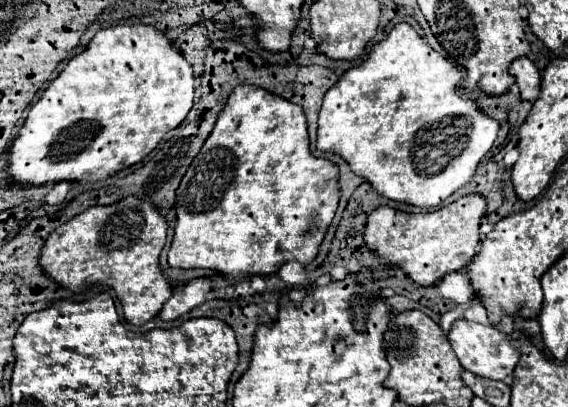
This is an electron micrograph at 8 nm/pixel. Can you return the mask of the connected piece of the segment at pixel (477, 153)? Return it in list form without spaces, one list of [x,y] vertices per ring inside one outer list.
[[[401,22],[327,90],[319,110],[317,148],[339,154],[381,196],[421,208],[435,208],[471,180],[499,130],[499,124],[475,100],[459,96],[459,84],[461,70],[435,52],[413,26]]]

